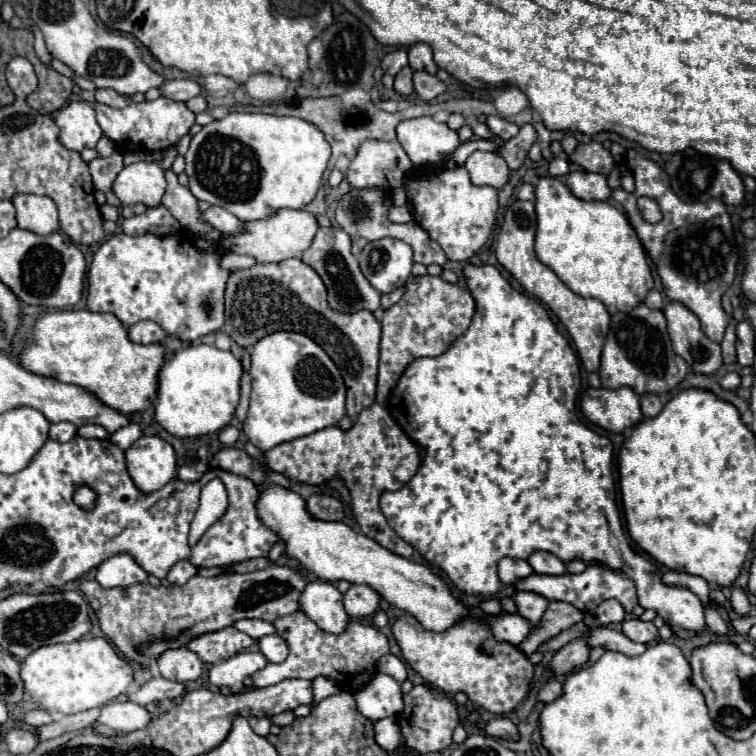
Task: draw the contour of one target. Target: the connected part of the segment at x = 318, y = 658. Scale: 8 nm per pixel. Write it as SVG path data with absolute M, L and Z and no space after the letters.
M292 612L284 618L278 618L274 622L274 628L276 628L276 634L282 636L288 644L288 658L280 664L266 664L266 668L256 672L252 676L254 688L266 688L286 678L314 680L318 676L328 676L342 684L346 676L352 676L352 678L358 678L358 684L354 680L354 690L360 690L376 674L376 662L390 652L386 636L378 628L364 626L360 622L350 622L346 630L336 636L336 634L328 634L320 630L302 612Z

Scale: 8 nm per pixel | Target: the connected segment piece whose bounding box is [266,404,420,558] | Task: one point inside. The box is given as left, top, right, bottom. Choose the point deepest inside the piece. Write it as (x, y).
(375, 455)

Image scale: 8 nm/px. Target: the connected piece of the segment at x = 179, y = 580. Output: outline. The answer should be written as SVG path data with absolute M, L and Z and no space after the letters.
M180 560L178 564L172 566L172 570L168 572L166 580L170 584L186 584L194 574L198 574L198 568L188 560Z

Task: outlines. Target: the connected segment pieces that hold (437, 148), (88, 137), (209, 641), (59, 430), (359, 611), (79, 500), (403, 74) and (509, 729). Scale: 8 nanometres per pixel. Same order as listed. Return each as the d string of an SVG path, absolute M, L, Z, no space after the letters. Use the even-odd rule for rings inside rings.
M430 116L400 122L396 126L396 134L398 142L416 166L438 164L460 146L458 134Z
M74 100L66 104L56 112L54 122L60 128L60 142L70 150L80 152L84 148L96 148L98 140L102 138L94 106L88 102Z
M224 628L212 634L198 636L188 644L192 652L196 652L206 664L216 664L222 662L250 646L254 646L256 640L252 640L248 634L238 632L236 628Z
M58 422L58 424L50 424L50 438L58 440L58 442L70 442L76 436L78 428L72 422Z
M352 584L350 590L344 594L344 608L352 618L370 616L376 612L380 596L364 584Z
M80 486L76 490L76 494L74 494L74 502L78 506L82 506L84 510L92 510L94 508L94 500L96 500L96 494L90 488L86 488L86 486Z
M406 66L400 70L400 74L396 74L396 82L394 82L394 90L402 96L408 96L414 92L414 86L412 86L412 68Z
M498 716L494 720L490 720L486 724L486 732L494 738L500 738L500 740L514 740L518 742L520 740L520 732L518 732L518 726L506 718L506 716Z

